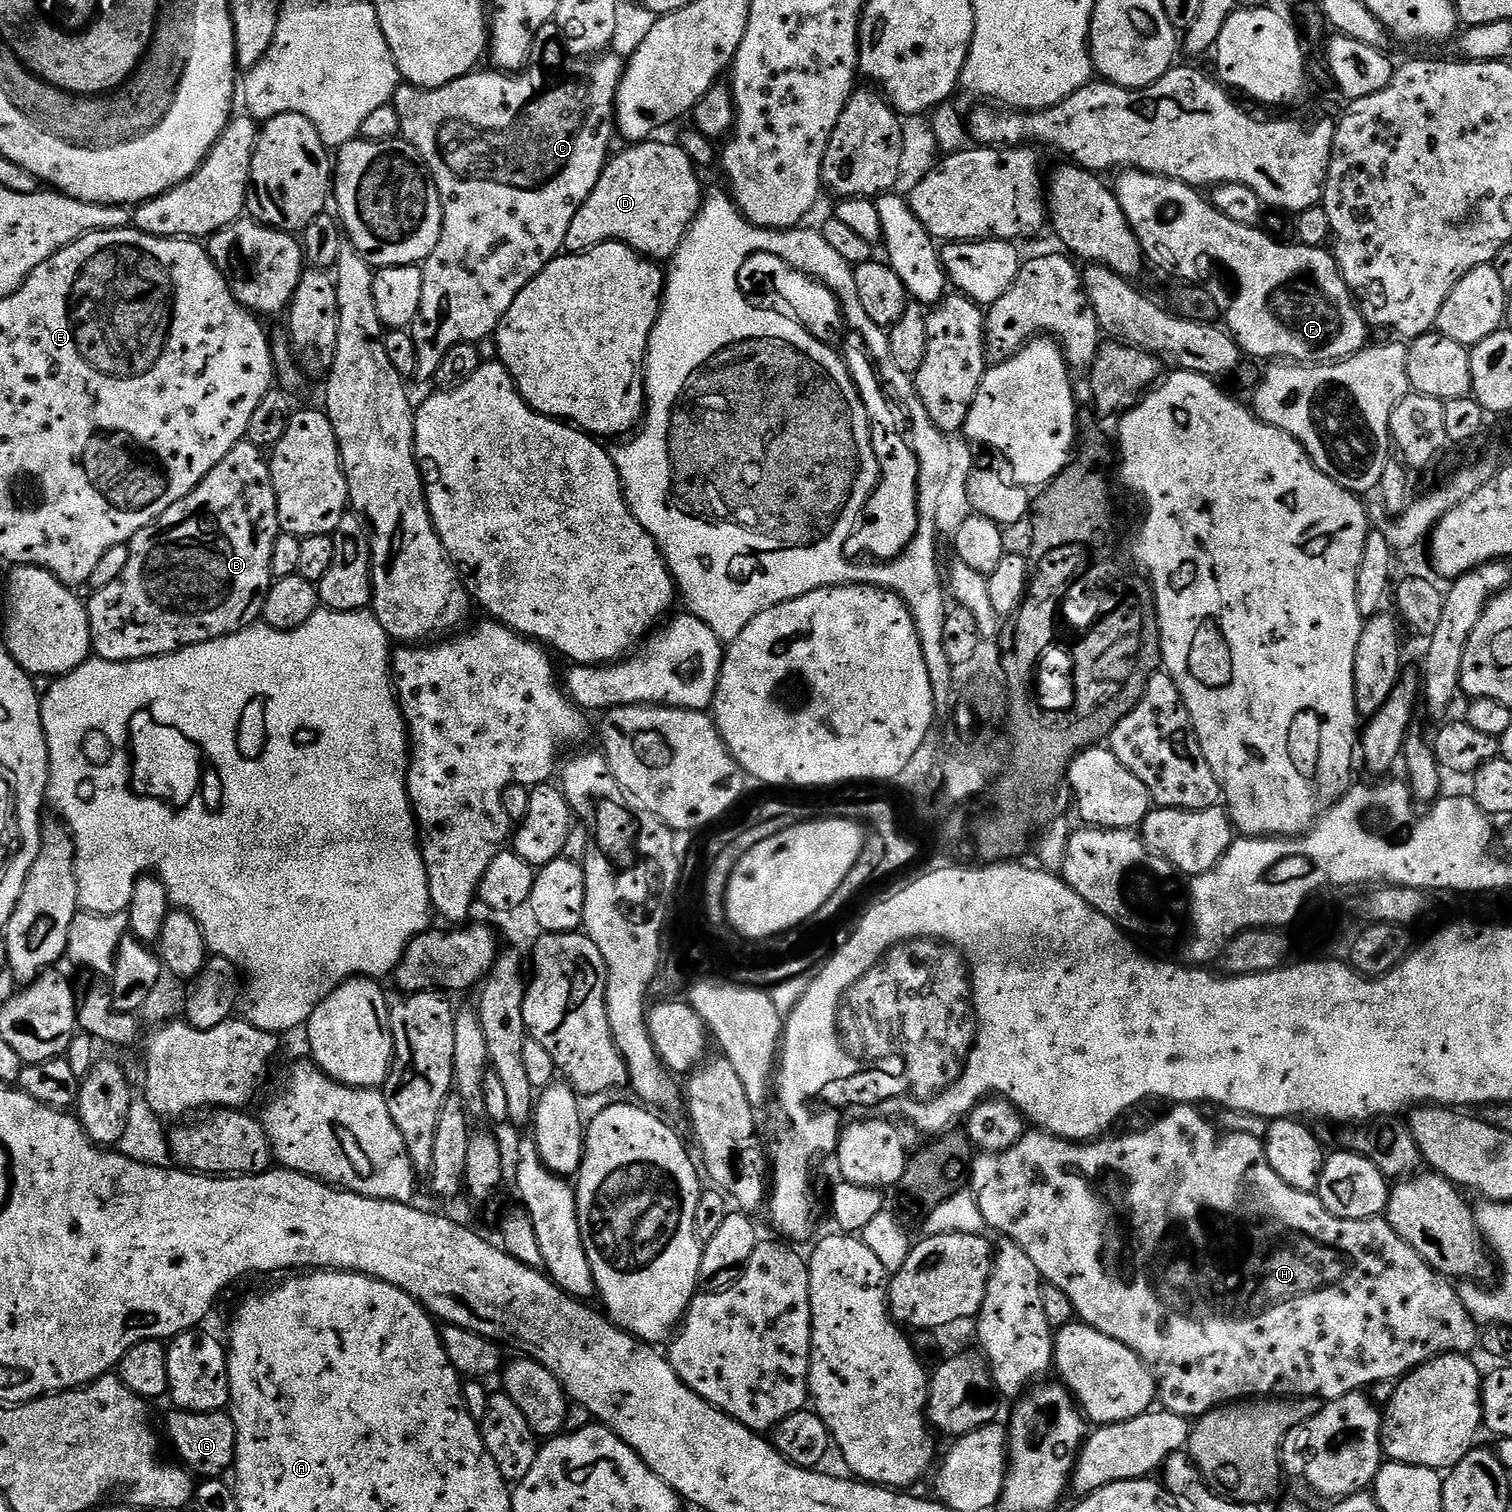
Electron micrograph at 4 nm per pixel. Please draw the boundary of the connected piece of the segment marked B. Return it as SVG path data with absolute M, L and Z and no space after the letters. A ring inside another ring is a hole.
M247 442L236 444L234 450L230 450L230 454L226 454L226 458L222 458L222 462L218 462L218 466L214 466L214 470L210 470L210 474L206 474L206 478L202 478L202 482L198 482L198 486L190 490L186 498L182 498L182 502L174 502L174 506L170 506L166 514L162 514L150 526L138 530L138 534L134 534L134 538L127 543L130 550L130 562L126 562L126 570L122 570L122 574L118 574L118 578L114 578L110 586L97 588L91 593L92 597L87 597L86 607L92 635L92 652L99 659L109 660L115 664L127 660L145 660L177 652L180 648L210 642L214 638L229 636L257 623L264 615L264 603L269 590L274 586L270 570L270 554L274 552L274 542L281 531L272 470L265 453Z

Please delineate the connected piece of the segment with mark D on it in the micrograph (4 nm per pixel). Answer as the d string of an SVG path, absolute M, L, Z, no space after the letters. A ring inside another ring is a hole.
M649 138L643 142L633 143L625 147L628 148L625 152L620 152L617 156L615 153L604 165L594 190L590 190L578 214L574 214L570 230L566 230L565 253L587 252L589 248L597 248L599 244L615 242L634 249L653 262L671 261L682 238L688 232L688 227L700 213L702 187L700 188L700 180L696 177L698 175L696 165L684 153L679 143L659 144L658 141L659 139Z

